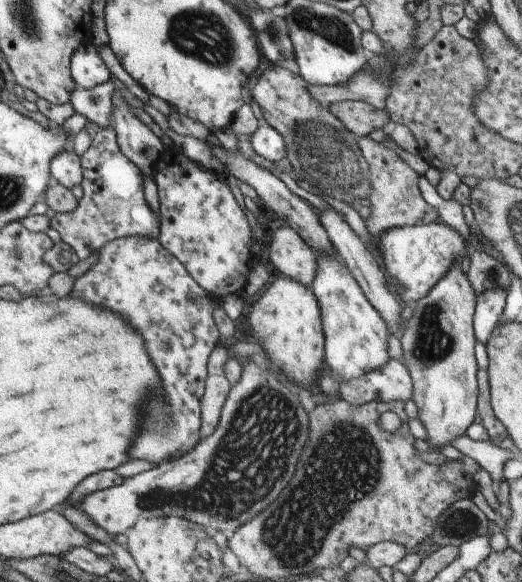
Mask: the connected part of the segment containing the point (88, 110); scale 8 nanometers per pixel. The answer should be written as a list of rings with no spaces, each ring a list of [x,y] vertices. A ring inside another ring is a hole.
[[[110,75],[107,81],[88,90],[74,85],[74,90],[68,99],[75,112],[101,127],[108,125],[107,119],[111,113],[114,81],[109,79]]]

